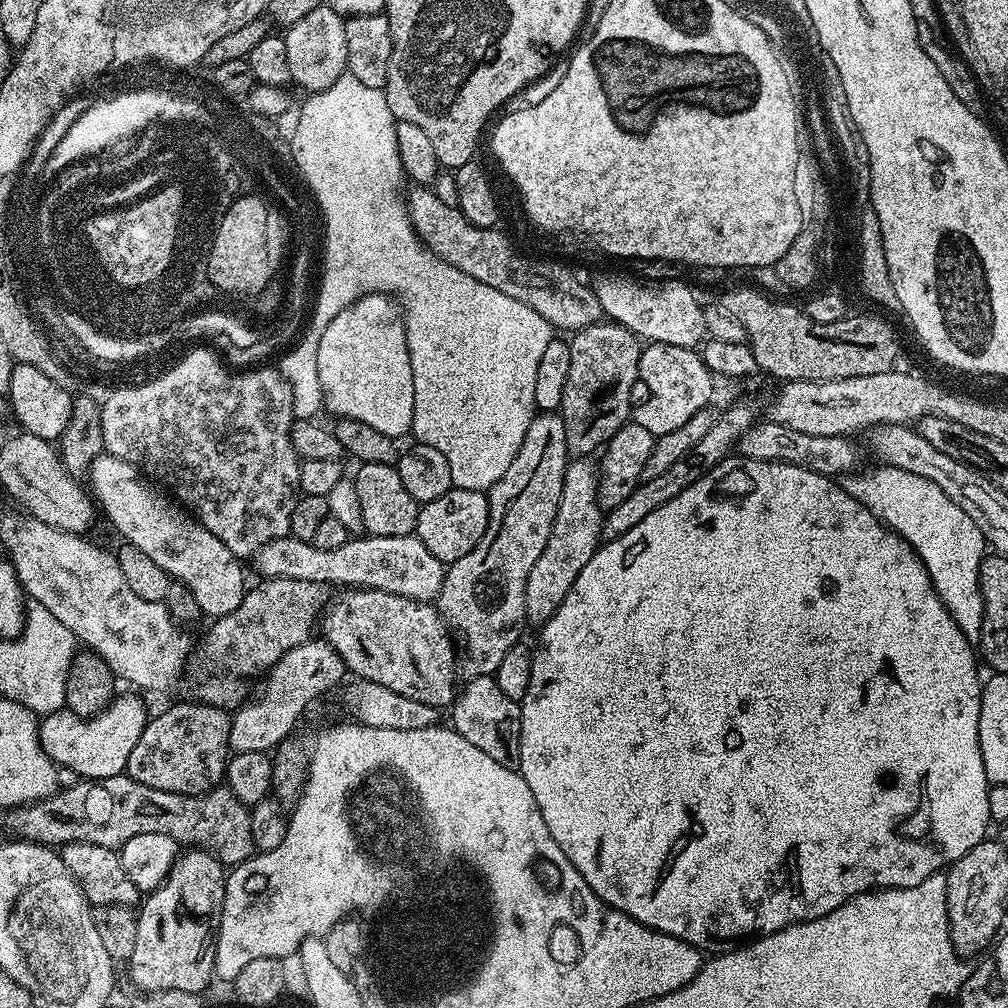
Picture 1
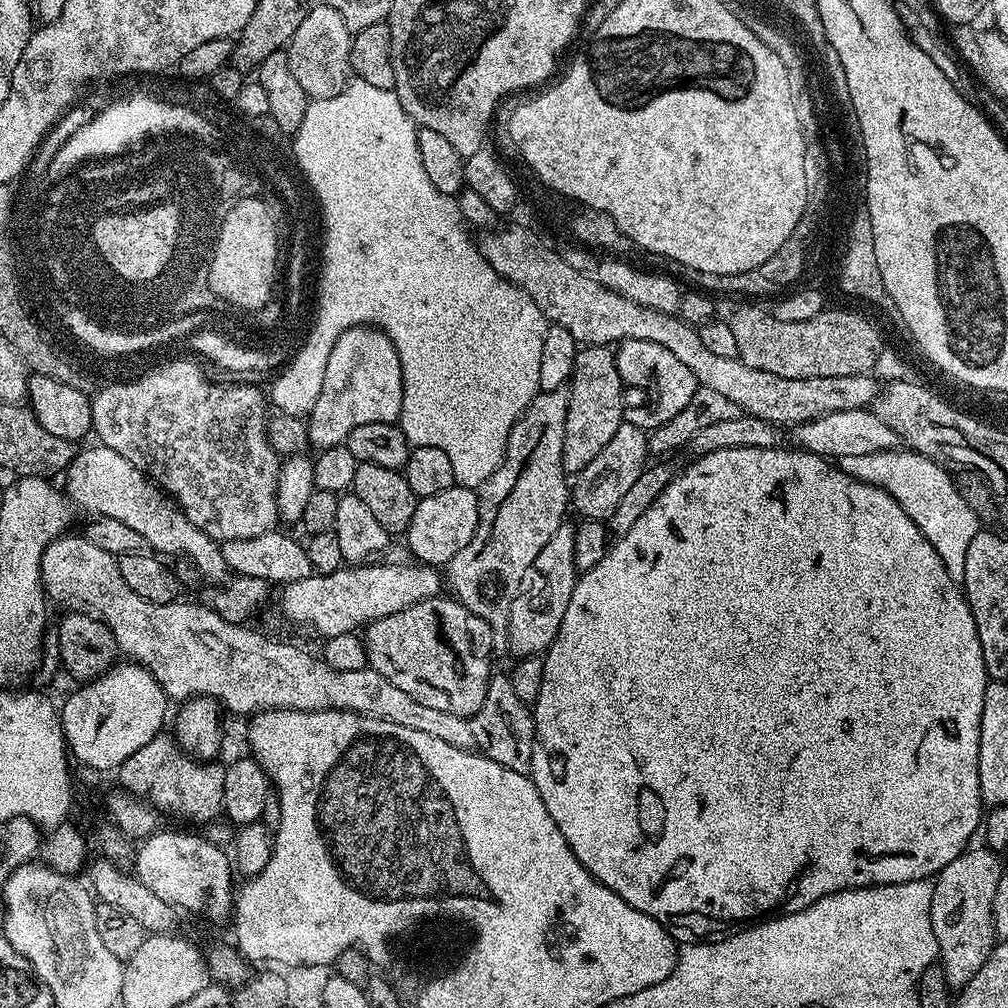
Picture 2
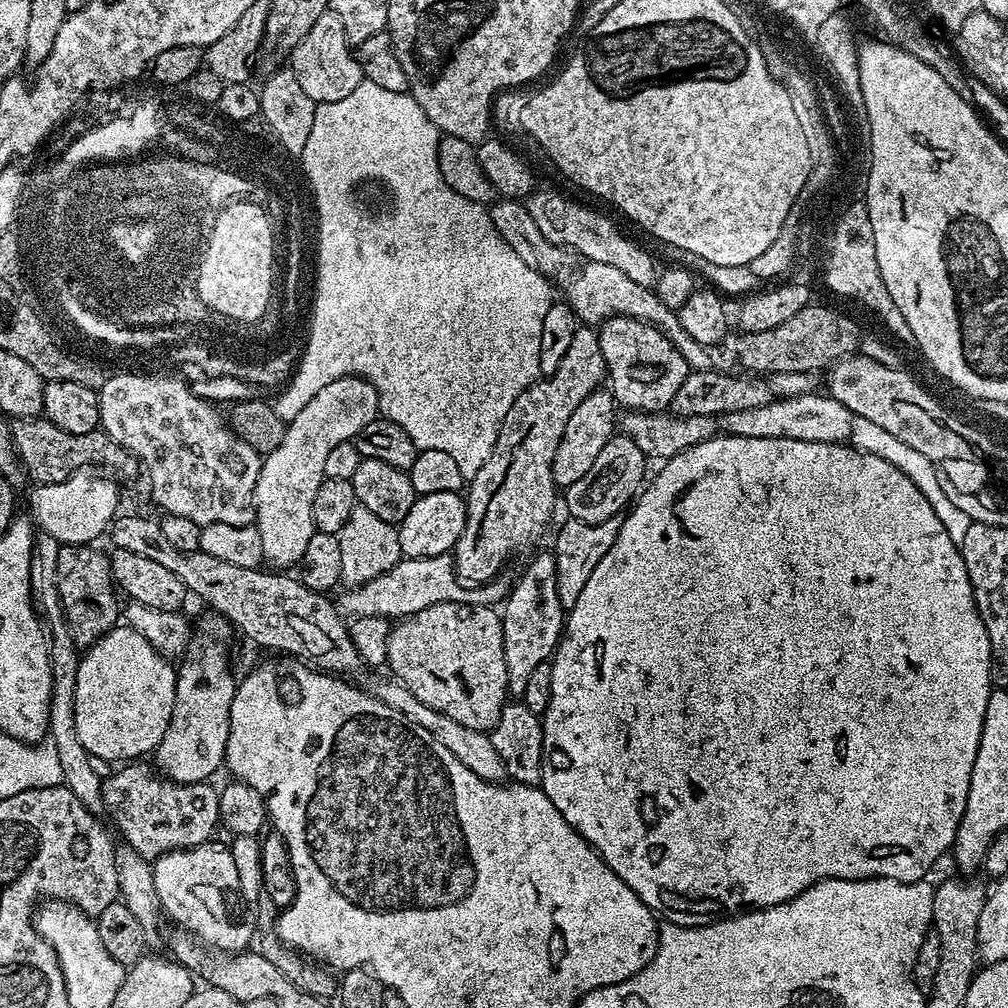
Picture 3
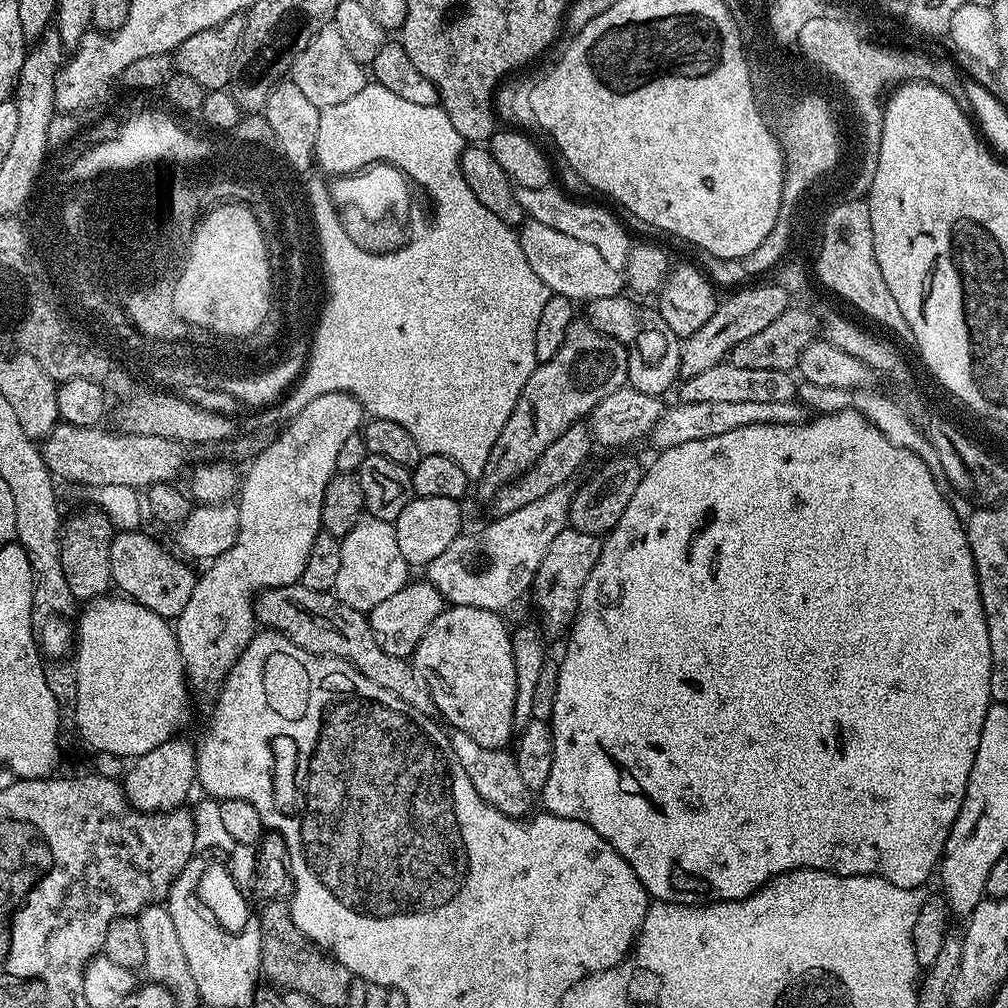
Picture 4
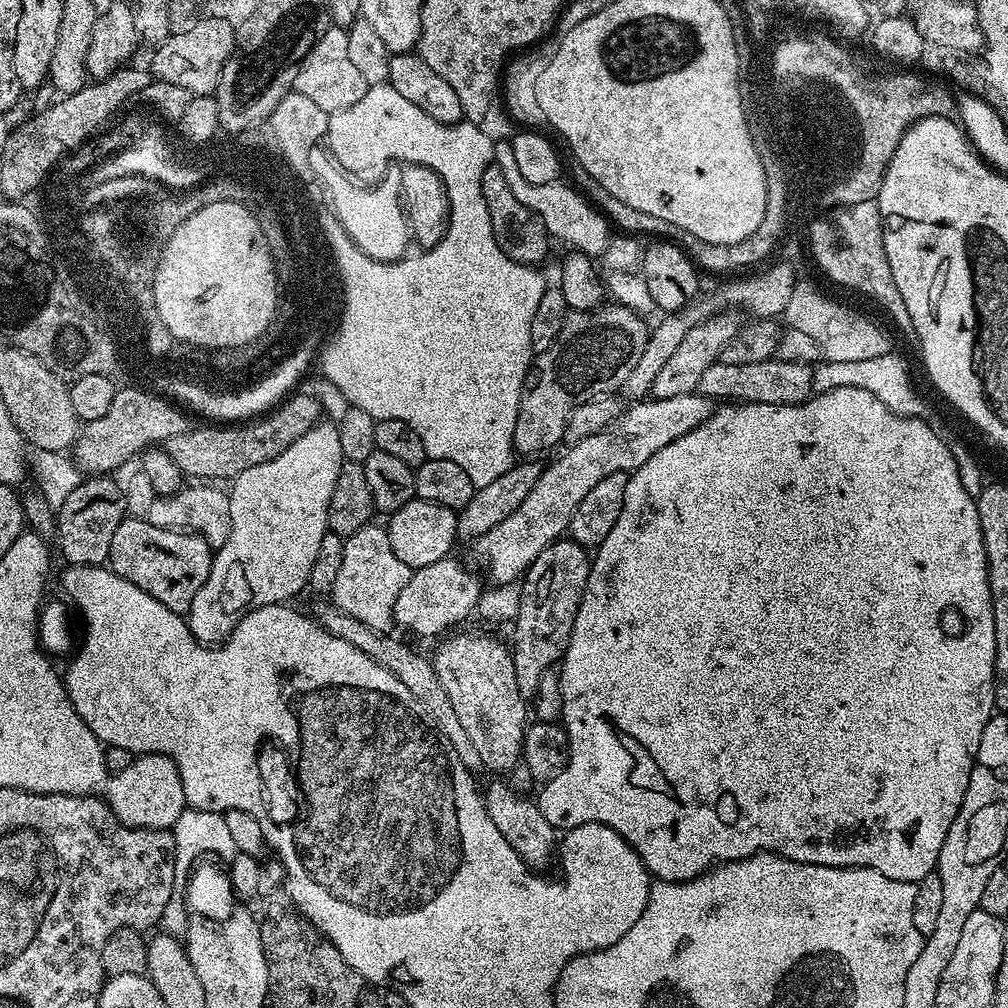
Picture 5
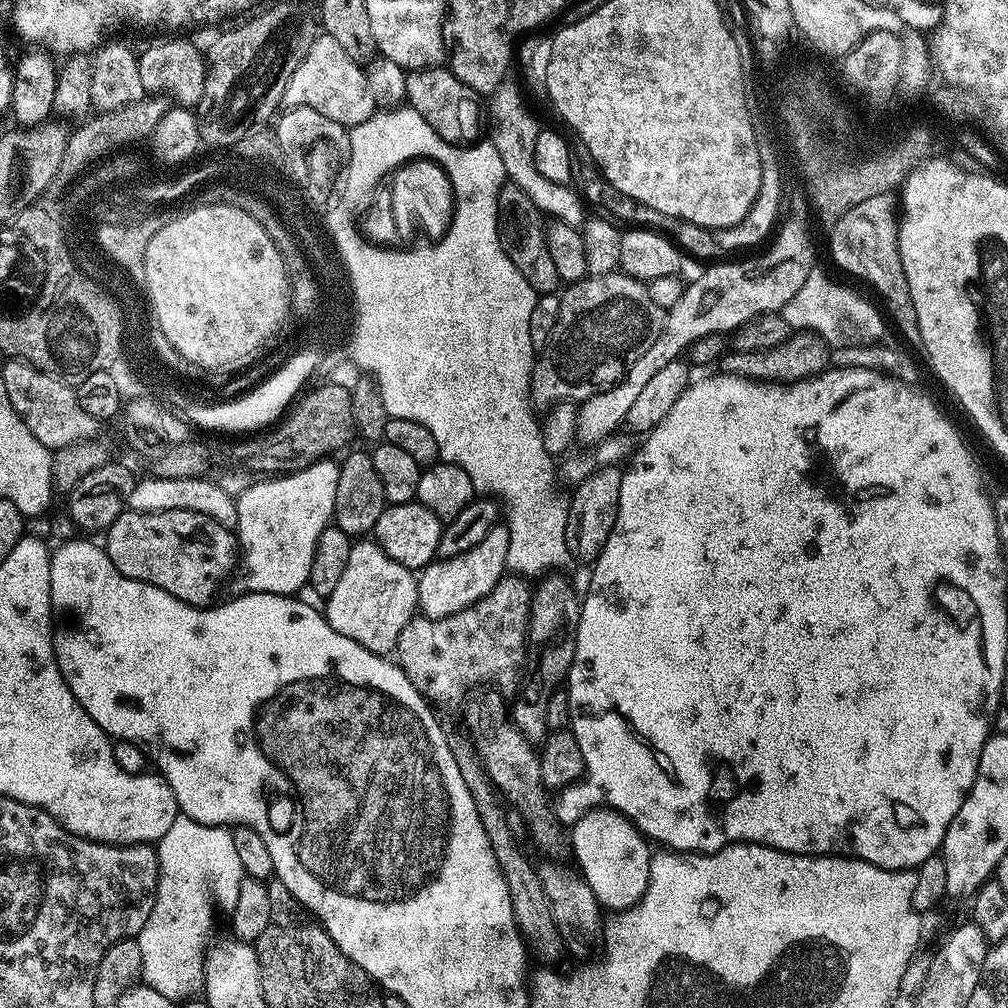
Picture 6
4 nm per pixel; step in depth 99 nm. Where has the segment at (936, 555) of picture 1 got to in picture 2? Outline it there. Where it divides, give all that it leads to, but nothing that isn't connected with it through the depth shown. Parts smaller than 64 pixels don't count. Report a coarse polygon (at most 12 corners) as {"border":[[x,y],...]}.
{"border":[[895,451],[839,457],[886,489],[963,577],[982,528],[945,465]]}

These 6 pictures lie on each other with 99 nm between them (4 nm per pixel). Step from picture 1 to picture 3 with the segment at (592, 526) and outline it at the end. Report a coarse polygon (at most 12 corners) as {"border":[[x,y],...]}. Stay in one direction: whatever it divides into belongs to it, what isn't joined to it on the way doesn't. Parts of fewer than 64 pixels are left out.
{"border":[[540,552],[502,604],[506,682],[523,697],[551,661],[566,609]]}

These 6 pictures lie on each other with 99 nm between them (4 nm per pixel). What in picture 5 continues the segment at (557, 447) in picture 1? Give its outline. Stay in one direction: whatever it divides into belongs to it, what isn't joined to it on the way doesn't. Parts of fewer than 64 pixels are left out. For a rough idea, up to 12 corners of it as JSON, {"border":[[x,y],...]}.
{"border":[[569,311],[524,379],[512,447],[561,443],[582,402],[623,389],[639,312]]}

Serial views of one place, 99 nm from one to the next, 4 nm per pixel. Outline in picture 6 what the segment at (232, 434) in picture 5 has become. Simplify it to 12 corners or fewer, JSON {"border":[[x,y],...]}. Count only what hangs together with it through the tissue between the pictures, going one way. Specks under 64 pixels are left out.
{"border":[[326,382],[271,430],[228,448],[271,478],[354,436],[349,389]]}

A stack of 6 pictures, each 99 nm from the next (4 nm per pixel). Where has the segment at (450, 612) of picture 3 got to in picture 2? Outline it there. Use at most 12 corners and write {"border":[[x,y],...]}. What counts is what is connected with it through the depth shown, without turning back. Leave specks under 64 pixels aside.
{"border":[[448,594],[362,632],[368,667],[470,718],[490,675]]}

